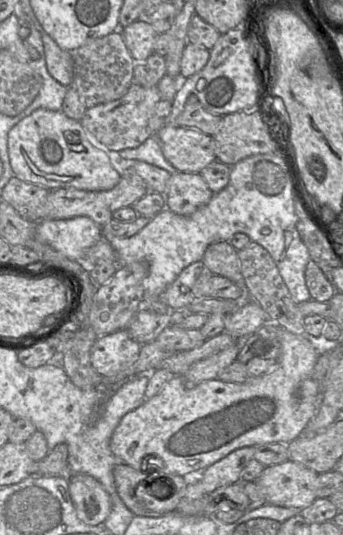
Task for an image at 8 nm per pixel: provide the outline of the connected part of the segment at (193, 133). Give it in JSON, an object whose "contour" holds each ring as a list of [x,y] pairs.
{"contour":[[[169,128],[161,145],[165,158],[180,172],[200,173],[217,159],[213,136],[197,128]]]}

